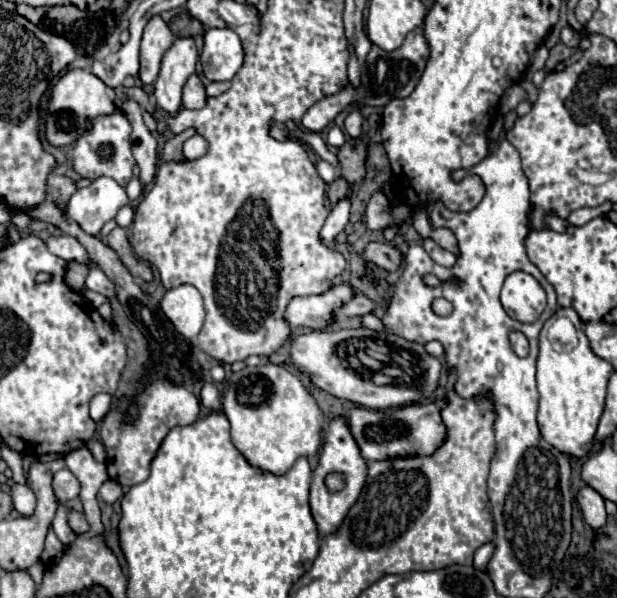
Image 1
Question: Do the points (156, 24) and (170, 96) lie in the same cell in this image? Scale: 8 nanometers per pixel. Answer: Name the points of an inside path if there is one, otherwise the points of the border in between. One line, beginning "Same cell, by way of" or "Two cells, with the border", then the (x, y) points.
Two cells, with the border (151, 87), (160, 73), (162, 58), (168, 51), (168, 48), (172, 47), (175, 37)

